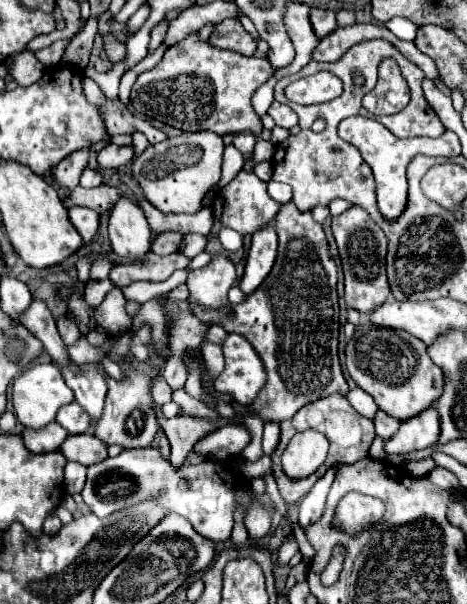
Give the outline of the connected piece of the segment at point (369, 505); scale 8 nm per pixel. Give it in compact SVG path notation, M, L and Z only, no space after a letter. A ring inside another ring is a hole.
M347 493L337 505L337 525L349 533L359 533L371 521L381 519L385 511L383 501L375 497L367 497L361 493Z

